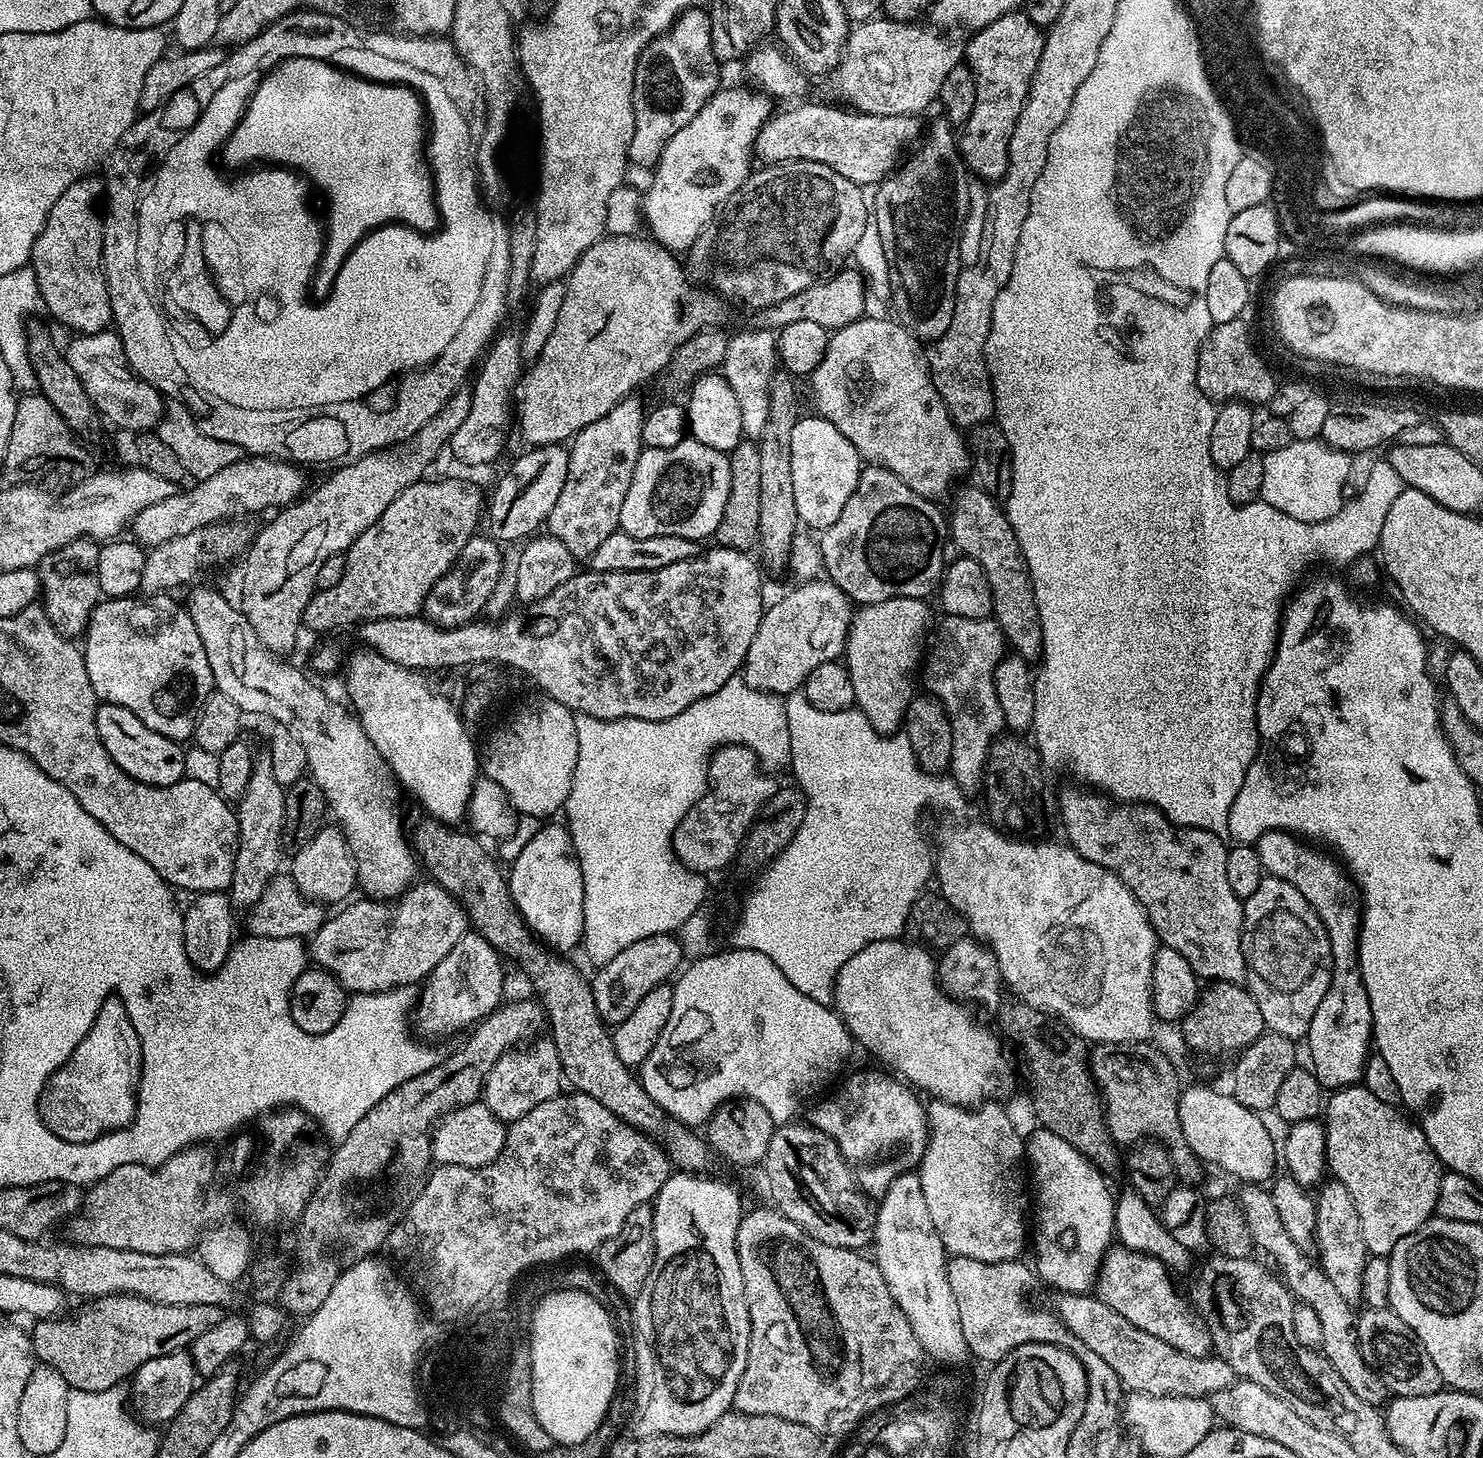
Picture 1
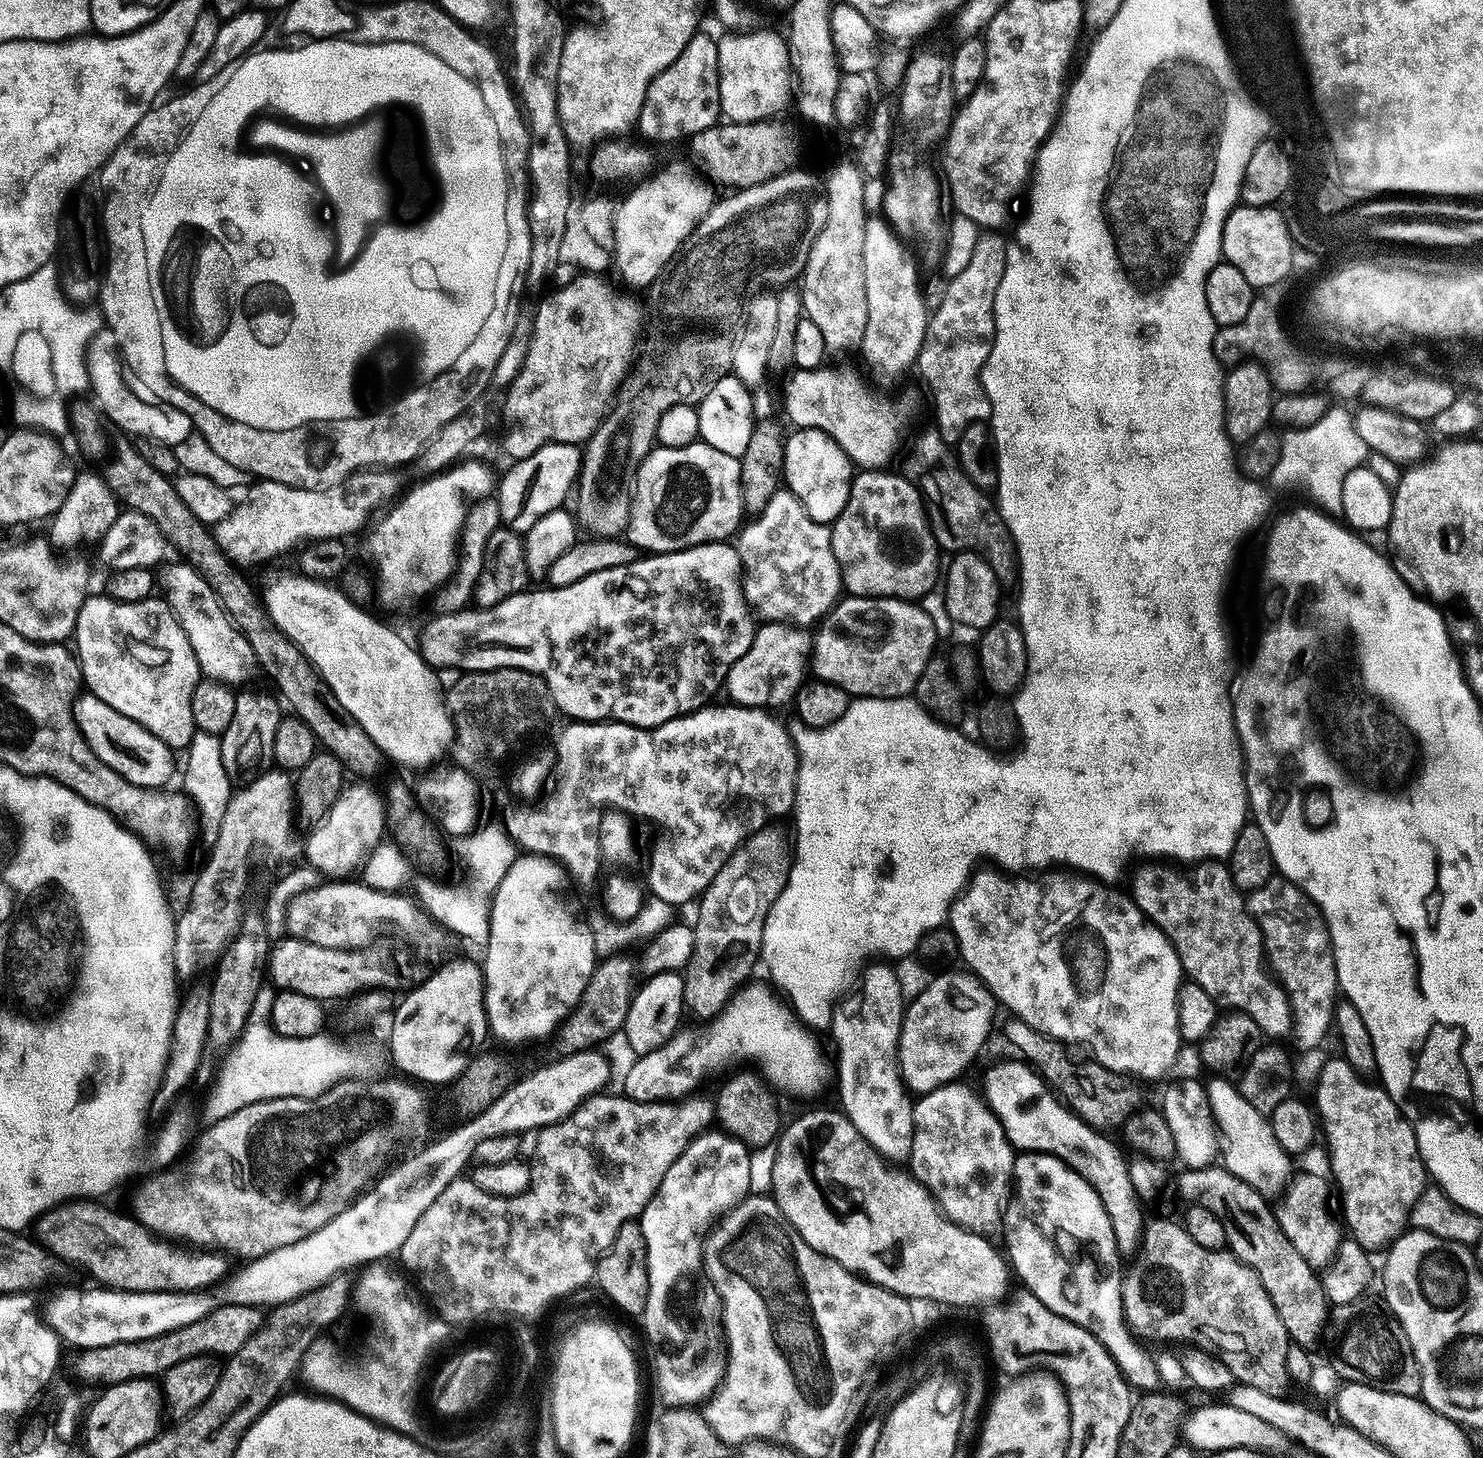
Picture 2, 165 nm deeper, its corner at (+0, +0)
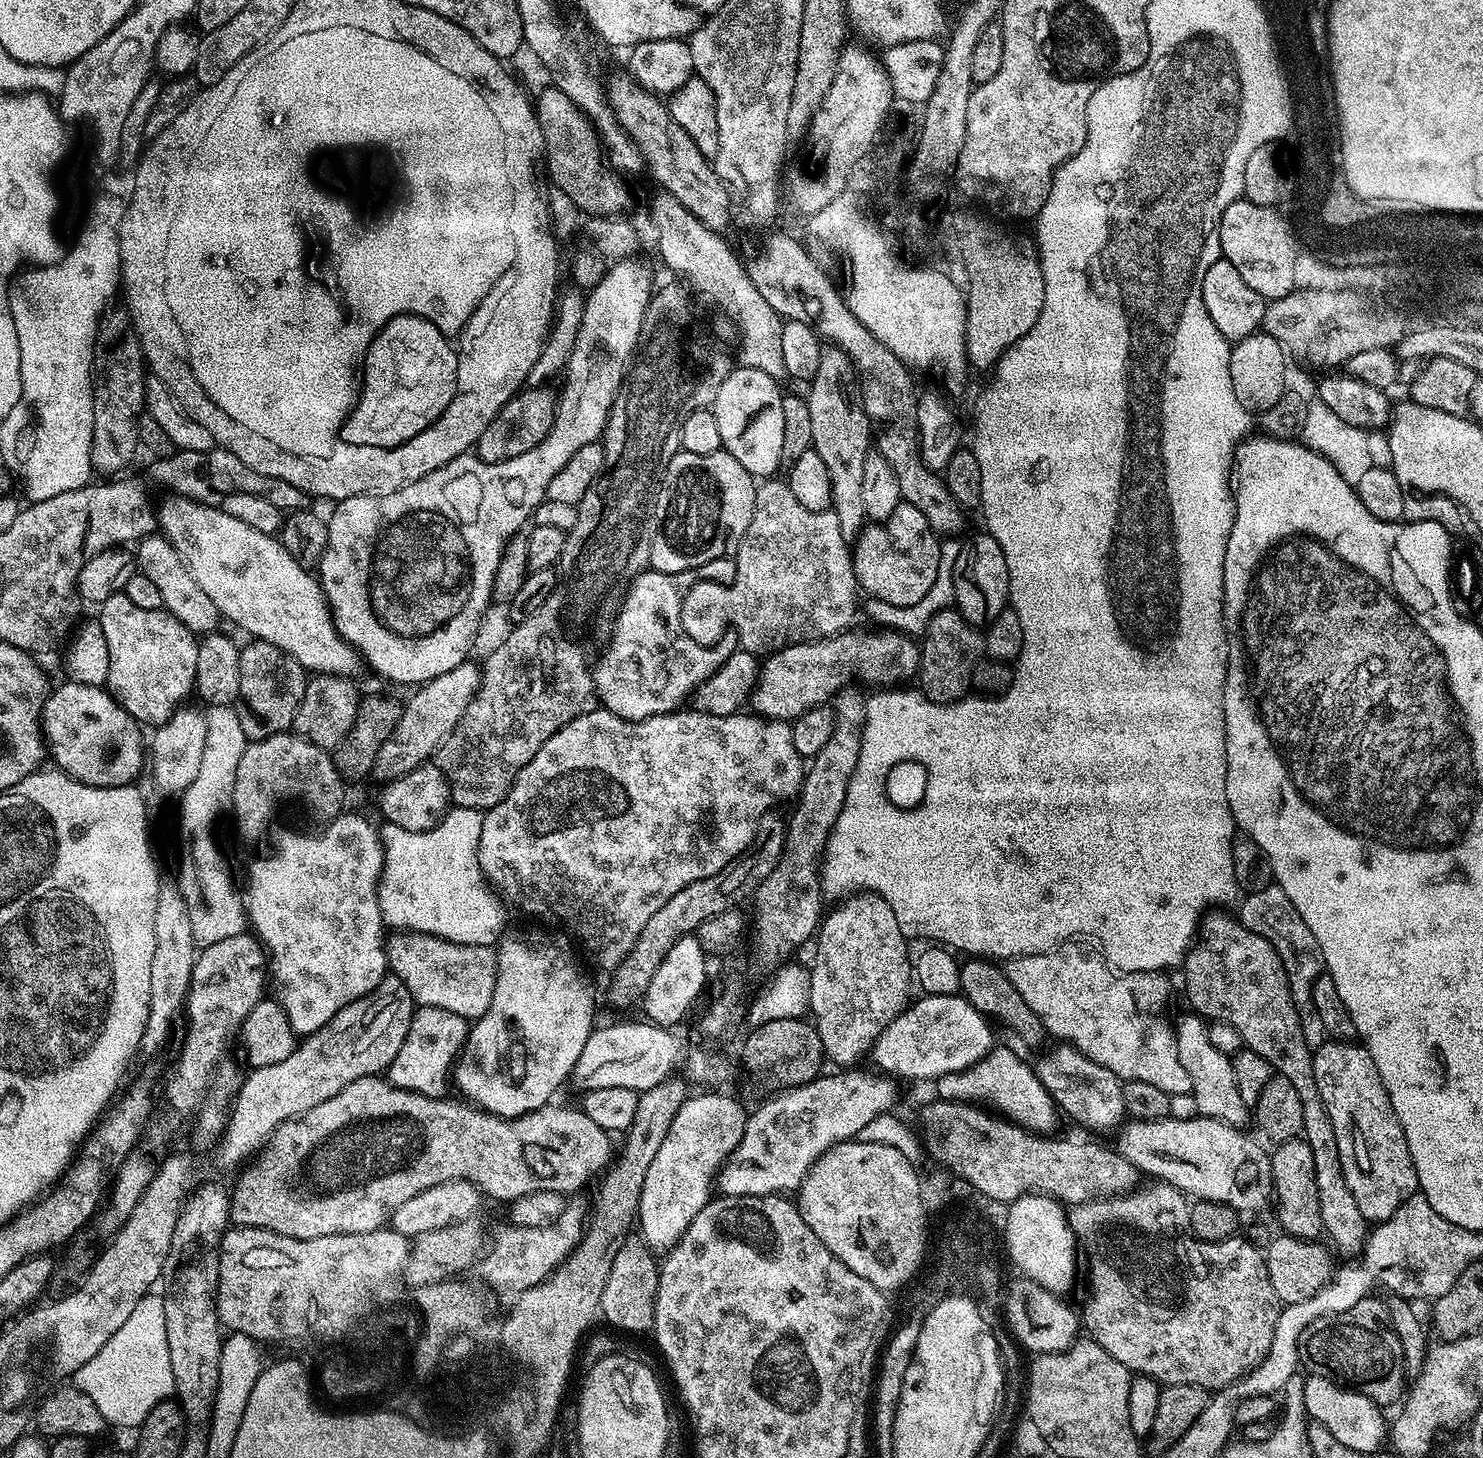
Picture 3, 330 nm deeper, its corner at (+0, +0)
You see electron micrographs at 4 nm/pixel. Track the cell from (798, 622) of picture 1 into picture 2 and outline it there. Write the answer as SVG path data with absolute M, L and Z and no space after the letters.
M761 623L754 634L754 642L750 642L750 650L746 650L746 654L742 654L742 658L738 658L738 662L734 662L734 666L730 666L726 681L727 699L742 708L776 710L779 704L791 705L796 691L806 680L804 666L806 664L806 656L808 654L809 657L810 654L810 636L809 633L806 634L804 632L807 631L800 626Z

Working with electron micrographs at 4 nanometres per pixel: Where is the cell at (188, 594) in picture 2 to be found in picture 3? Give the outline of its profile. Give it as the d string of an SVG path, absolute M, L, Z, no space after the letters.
M163 534L146 536L139 541L138 548L140 548L140 556L138 552L139 571L144 572L146 578L152 579L154 586L158 586L164 608L171 616L178 618L178 622L182 622L191 632L215 633L219 629L216 627L222 624L218 606L214 606L214 602L210 602L210 597L202 590L202 586L198 586L194 578L190 578L190 570L184 565L183 558L178 554L178 550L174 550L167 536Z

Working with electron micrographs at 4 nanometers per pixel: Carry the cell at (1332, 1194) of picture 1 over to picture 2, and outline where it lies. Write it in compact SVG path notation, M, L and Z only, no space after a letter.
M1300 1172L1289 1179L1283 1189L1284 1197L1274 1211L1281 1232L1293 1243L1294 1249L1315 1270L1322 1270L1332 1259L1342 1241L1340 1228L1328 1213L1328 1184L1316 1172Z

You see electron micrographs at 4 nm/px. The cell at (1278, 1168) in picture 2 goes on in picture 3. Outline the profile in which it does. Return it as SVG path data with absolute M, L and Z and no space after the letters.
M1187 1014L1175 1025L1178 1058L1182 1066L1190 1074L1191 1094L1196 1099L1196 1111L1201 1116L1209 1116L1227 1124L1244 1126L1249 1123L1250 1106L1242 1102L1242 1094L1238 1094L1238 1082L1234 1078L1232 1061L1229 1056L1214 1050L1208 1037L1208 1024L1199 1015Z

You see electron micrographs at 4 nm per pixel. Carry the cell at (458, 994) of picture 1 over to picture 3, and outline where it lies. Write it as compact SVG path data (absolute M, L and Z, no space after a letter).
M417 1007L412 1013L410 1030L402 1042L402 1050L394 1062L386 1069L386 1079L399 1088L418 1092L423 1096L443 1097L450 1084L450 1073L464 1050L470 1031L469 1021L441 1008Z

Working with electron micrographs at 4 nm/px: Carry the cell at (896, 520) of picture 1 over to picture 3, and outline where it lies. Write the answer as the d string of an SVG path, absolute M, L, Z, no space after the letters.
M902 502L883 522L869 523L856 537L852 553L856 583L863 591L865 588L873 600L890 602L890 606L914 606L914 602L920 601L930 586L934 586L934 578L938 578L940 546L938 533L932 529L930 522L926 522L926 514L922 514L918 506Z

